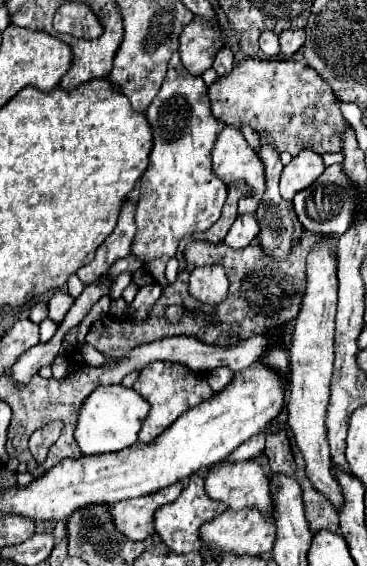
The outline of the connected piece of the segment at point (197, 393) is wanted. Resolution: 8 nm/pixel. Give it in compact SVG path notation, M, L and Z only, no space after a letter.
M153 362L145 366L139 372L139 378L133 384L133 390L139 392L151 406L147 418L143 420L143 426L139 430L141 442L155 440L165 428L169 428L181 414L195 408L197 404L209 400L213 396L209 384L207 384L207 372L193 372L185 368L185 364L173 364L173 362Z

